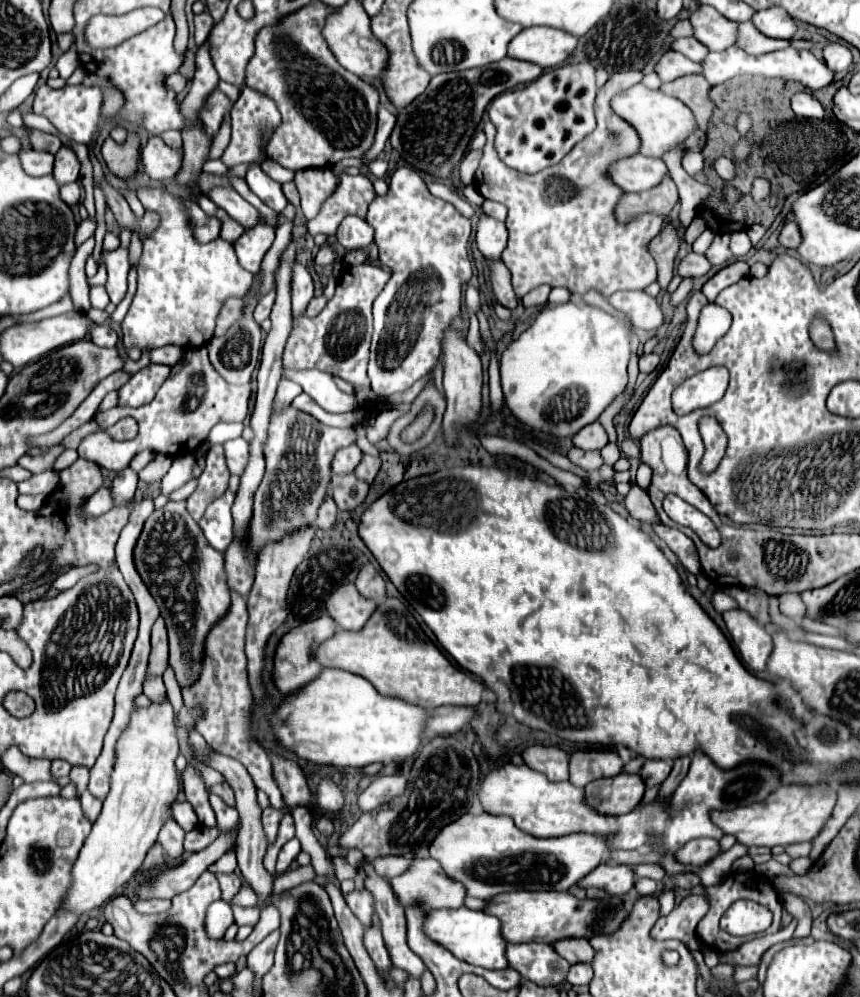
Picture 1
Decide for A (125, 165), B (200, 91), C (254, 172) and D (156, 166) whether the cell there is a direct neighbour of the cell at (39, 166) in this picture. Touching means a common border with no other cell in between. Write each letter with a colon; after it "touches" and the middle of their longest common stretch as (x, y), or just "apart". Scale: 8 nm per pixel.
A: apart
B: apart
C: apart
D: apart

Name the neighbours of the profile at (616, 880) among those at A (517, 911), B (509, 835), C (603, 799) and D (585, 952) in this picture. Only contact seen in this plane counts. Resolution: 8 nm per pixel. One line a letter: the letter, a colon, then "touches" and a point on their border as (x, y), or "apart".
A: touches (613, 895)
B: touches (590, 871)
C: apart
D: apart

